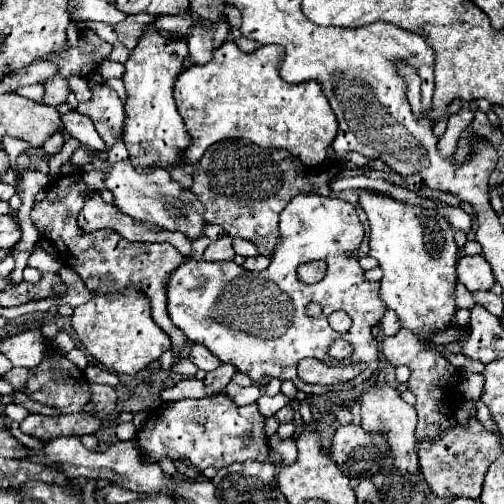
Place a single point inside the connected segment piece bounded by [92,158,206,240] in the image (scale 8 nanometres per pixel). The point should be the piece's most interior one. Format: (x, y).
(154, 198)

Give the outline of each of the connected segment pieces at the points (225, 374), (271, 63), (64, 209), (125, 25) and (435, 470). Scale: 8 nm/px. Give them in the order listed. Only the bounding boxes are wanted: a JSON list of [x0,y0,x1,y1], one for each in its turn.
[[204,362,236,396],[174,40,338,166],[32,174,194,362],[116,14,156,52],[420,418,502,498]]

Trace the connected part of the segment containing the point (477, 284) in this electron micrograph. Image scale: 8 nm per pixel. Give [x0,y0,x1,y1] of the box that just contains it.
[458,256,496,292]

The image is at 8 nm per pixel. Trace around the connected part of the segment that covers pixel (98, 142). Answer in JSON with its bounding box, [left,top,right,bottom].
[62,112,106,152]

